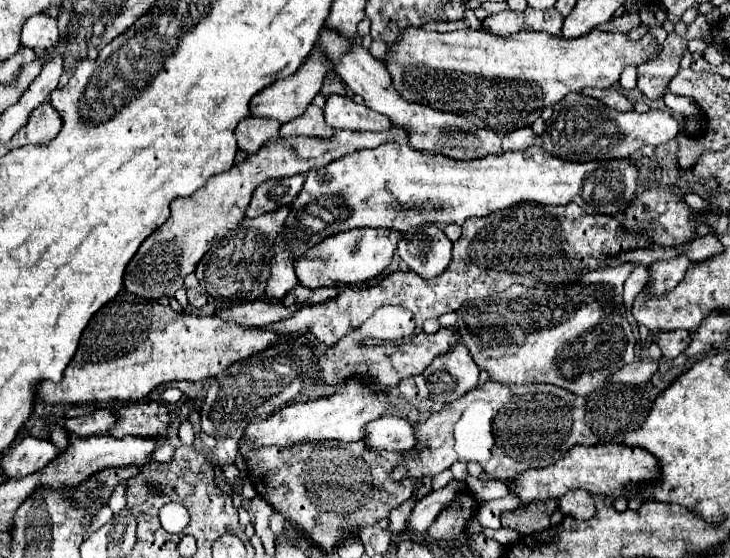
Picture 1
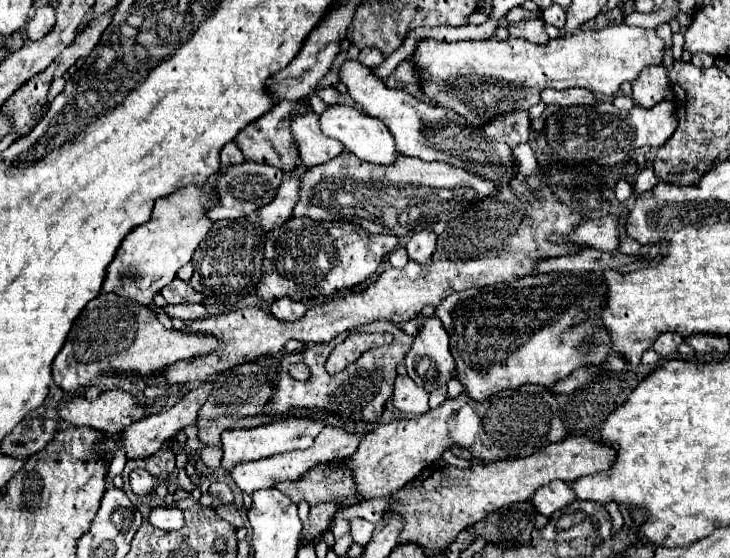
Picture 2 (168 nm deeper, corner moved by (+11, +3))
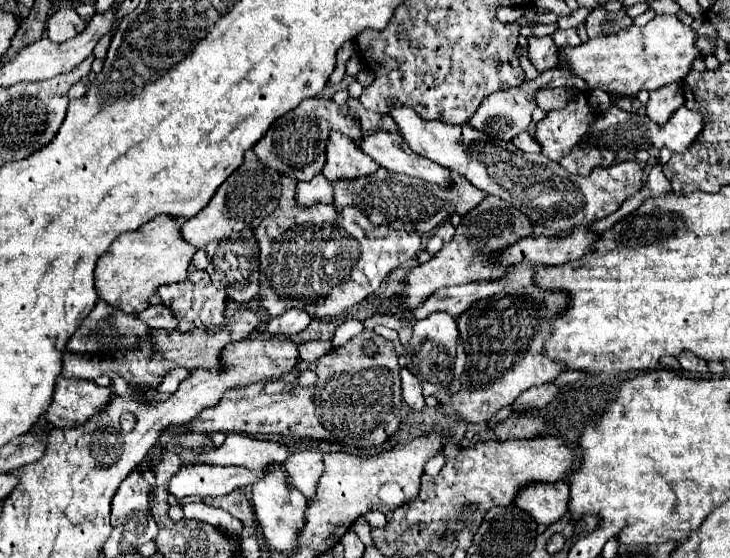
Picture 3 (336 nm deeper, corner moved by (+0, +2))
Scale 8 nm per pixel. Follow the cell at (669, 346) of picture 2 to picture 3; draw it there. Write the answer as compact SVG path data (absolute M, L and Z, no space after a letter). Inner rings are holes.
M683 351L677 357L677 361L685 371L701 371L701 373L707 371L707 363L701 357L695 357L695 353L691 353L691 351Z

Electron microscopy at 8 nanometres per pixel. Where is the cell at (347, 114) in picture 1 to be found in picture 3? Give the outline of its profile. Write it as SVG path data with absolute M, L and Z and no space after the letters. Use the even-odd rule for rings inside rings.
M377 129L365 133L359 141L355 141L355 145L363 153L367 153L377 165L389 171L419 177L423 181L439 183L443 187L449 185L449 171L433 161L427 161L427 157L411 151L399 133Z

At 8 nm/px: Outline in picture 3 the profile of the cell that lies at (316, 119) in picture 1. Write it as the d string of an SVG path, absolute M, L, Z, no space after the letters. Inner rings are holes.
M331 131L329 139L327 139L325 155L327 155L327 161L325 161L325 167L321 173L329 181L371 175L375 169L379 169L379 165L371 157L361 153L355 147L353 139L349 139L341 131Z

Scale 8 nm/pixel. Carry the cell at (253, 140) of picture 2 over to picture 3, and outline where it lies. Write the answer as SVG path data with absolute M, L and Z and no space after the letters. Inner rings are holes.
M313 97L313 99L305 99L303 103L299 103L289 115L279 119L279 149L275 145L275 137L273 137L273 127L255 143L253 151L255 155L261 159L261 163L265 167L271 167L287 177L293 177L297 181L311 181L319 169L323 169L323 153L325 153L325 143L327 143L327 133L331 129L339 129L341 133L345 133L351 139L359 139L361 127L359 121L347 111L347 107L339 107L329 99L321 99L321 97Z

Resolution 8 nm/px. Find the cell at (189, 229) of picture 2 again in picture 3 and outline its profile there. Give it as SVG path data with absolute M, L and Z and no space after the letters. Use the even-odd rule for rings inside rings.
M159 215L151 223L141 225L131 233L123 233L119 241L113 241L111 251L99 259L95 269L99 299L123 309L125 313L141 313L149 307L149 297L155 295L161 285L179 283L187 277L195 251L197 247L187 243L181 235L181 221L169 215Z

